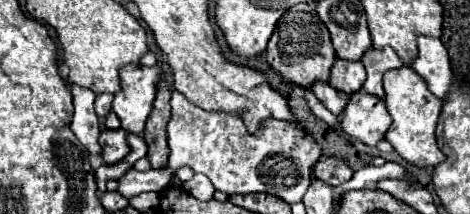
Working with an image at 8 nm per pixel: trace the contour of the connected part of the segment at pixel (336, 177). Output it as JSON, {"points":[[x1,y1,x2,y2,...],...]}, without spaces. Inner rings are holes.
{"points":[[322,158,314,164,312,168,314,176,330,186,340,186,342,182,350,180,352,178,352,170,348,168,348,164,340,158]]}

